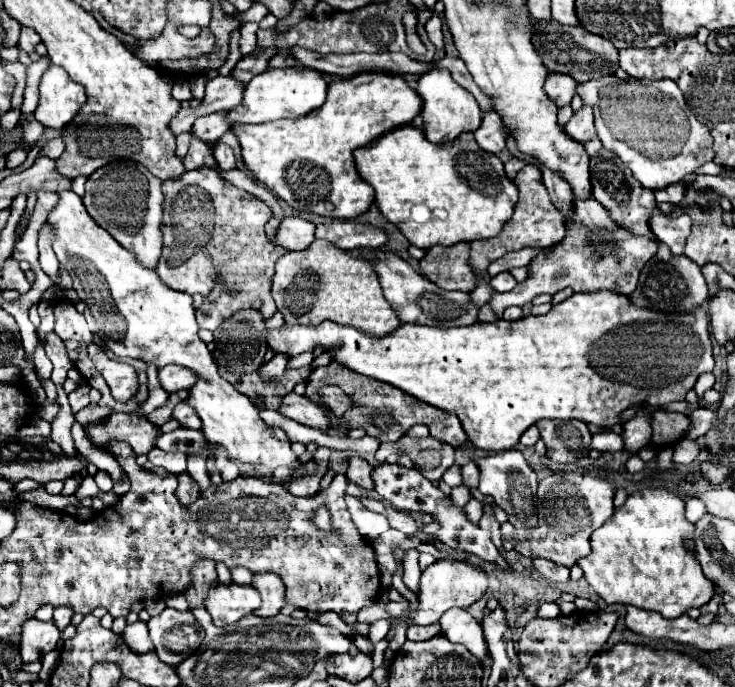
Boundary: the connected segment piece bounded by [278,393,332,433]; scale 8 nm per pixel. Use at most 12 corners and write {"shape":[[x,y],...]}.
{"shape":[[290,393],[278,411],[302,425],[330,433],[326,411]]}

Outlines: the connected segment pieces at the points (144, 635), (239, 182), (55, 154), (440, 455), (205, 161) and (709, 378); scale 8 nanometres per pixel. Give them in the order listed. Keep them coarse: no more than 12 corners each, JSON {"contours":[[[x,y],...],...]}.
{"contours":[[[144,621],[126,625],[124,643],[136,653],[152,649]],[[220,171],[226,181],[248,191],[272,209],[282,221],[284,213],[274,193],[244,171]],[[62,137],[46,141],[36,157],[58,159],[64,151]],[[404,435],[384,442],[406,453],[428,481],[440,481],[454,463],[454,447],[434,437]],[[194,135],[184,169],[214,167],[212,149]],[[704,373],[698,377],[693,389],[699,397],[699,407],[707,406],[705,391],[713,387],[715,376]]]}

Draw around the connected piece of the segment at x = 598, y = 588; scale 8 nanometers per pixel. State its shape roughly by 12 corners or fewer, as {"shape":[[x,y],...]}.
{"shape":[[668,489],[634,491],[578,561],[606,603],[676,619],[714,595]]}

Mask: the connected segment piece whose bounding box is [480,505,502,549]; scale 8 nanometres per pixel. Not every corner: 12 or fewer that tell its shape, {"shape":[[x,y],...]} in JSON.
{"shape":[[484,505],[482,529],[490,529],[494,545],[502,547],[500,523],[492,505]]}

